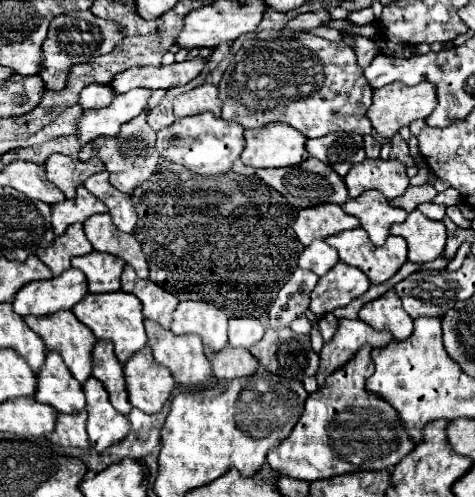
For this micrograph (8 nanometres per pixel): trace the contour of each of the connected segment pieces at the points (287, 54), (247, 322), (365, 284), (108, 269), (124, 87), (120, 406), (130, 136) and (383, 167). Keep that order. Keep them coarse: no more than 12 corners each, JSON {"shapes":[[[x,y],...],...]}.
{"shapes":[[[254,32],[218,84],[222,118],[308,138],[372,132],[344,42]],[[232,318],[228,344],[250,348],[264,336],[256,318]],[[344,262],[312,290],[316,318],[350,304],[370,288],[368,276]],[[94,250],[72,258],[86,274],[88,290],[104,294],[120,290],[126,262]],[[206,58],[130,68],[112,80],[116,94],[132,88],[174,88],[194,80]],[[98,340],[92,376],[106,386],[112,406],[128,416],[124,368],[110,340]],[[146,114],[118,136],[84,144],[100,158],[110,184],[132,194],[156,170],[156,132]],[[398,160],[356,164],[346,176],[348,196],[378,190],[388,200],[408,188]]]}

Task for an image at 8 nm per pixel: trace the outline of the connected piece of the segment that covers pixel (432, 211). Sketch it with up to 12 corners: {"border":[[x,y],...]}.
{"border":[[420,204],[418,210],[432,218],[444,218],[444,206],[438,204]]}

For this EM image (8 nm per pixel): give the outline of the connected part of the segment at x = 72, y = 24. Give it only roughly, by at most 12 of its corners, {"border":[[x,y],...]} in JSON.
{"border":[[90,10],[56,16],[42,44],[46,88],[108,54],[122,26]]}

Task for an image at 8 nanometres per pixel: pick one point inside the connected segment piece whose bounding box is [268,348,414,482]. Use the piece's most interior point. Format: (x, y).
(343, 429)

